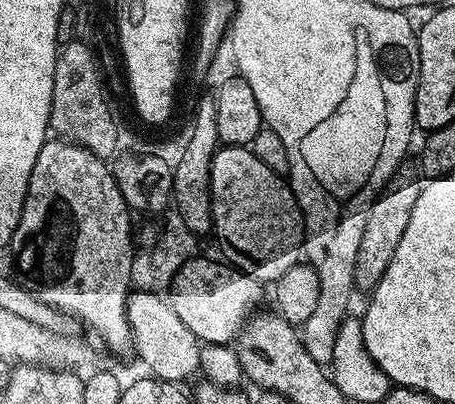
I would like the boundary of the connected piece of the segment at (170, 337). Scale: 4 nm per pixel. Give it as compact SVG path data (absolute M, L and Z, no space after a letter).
M138 289L130 291L125 315L132 330L134 353L154 377L179 384L200 371L202 343L164 295Z

